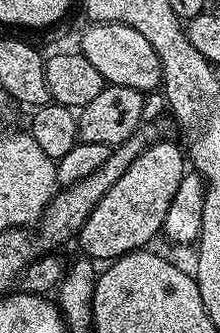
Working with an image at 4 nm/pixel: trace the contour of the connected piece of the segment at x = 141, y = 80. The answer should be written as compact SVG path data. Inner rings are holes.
M94 23L86 28L81 35L80 54L85 55L95 69L99 69L106 84L130 87L142 93L161 87L161 62L143 33L135 33L135 29L118 23Z

